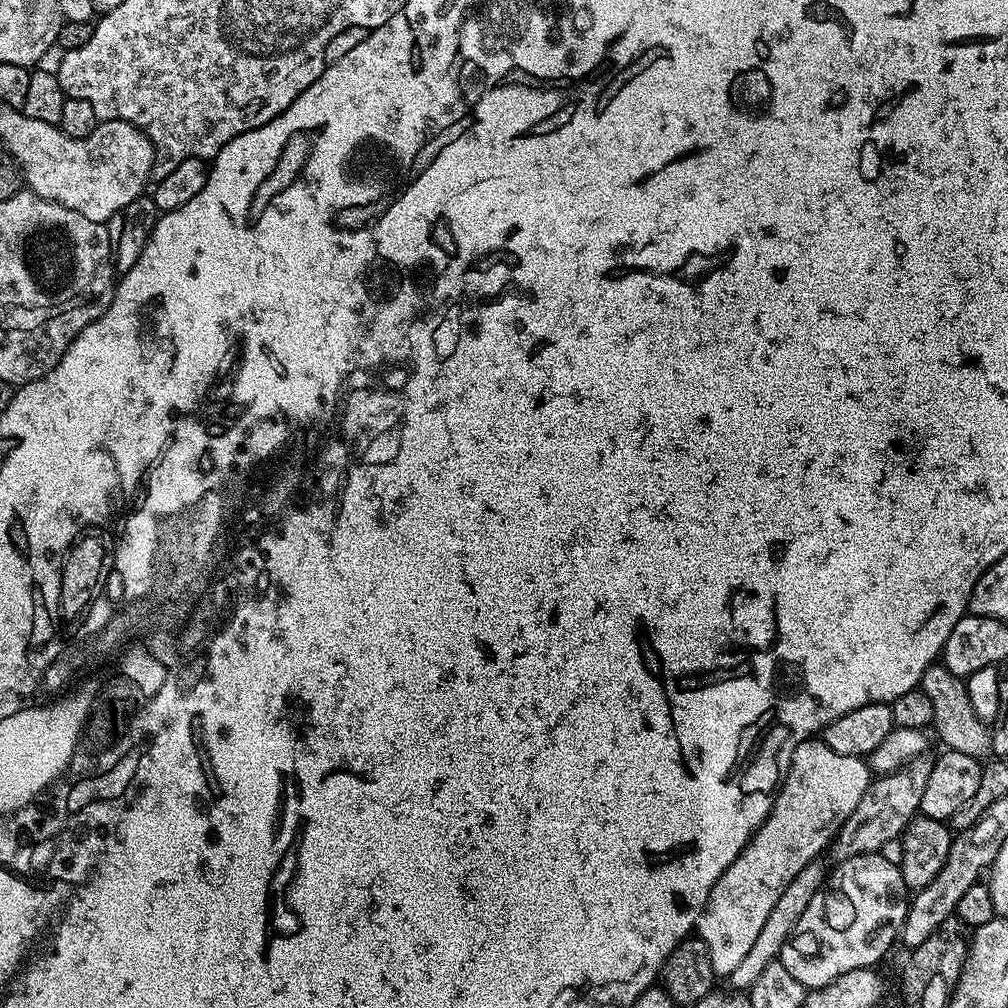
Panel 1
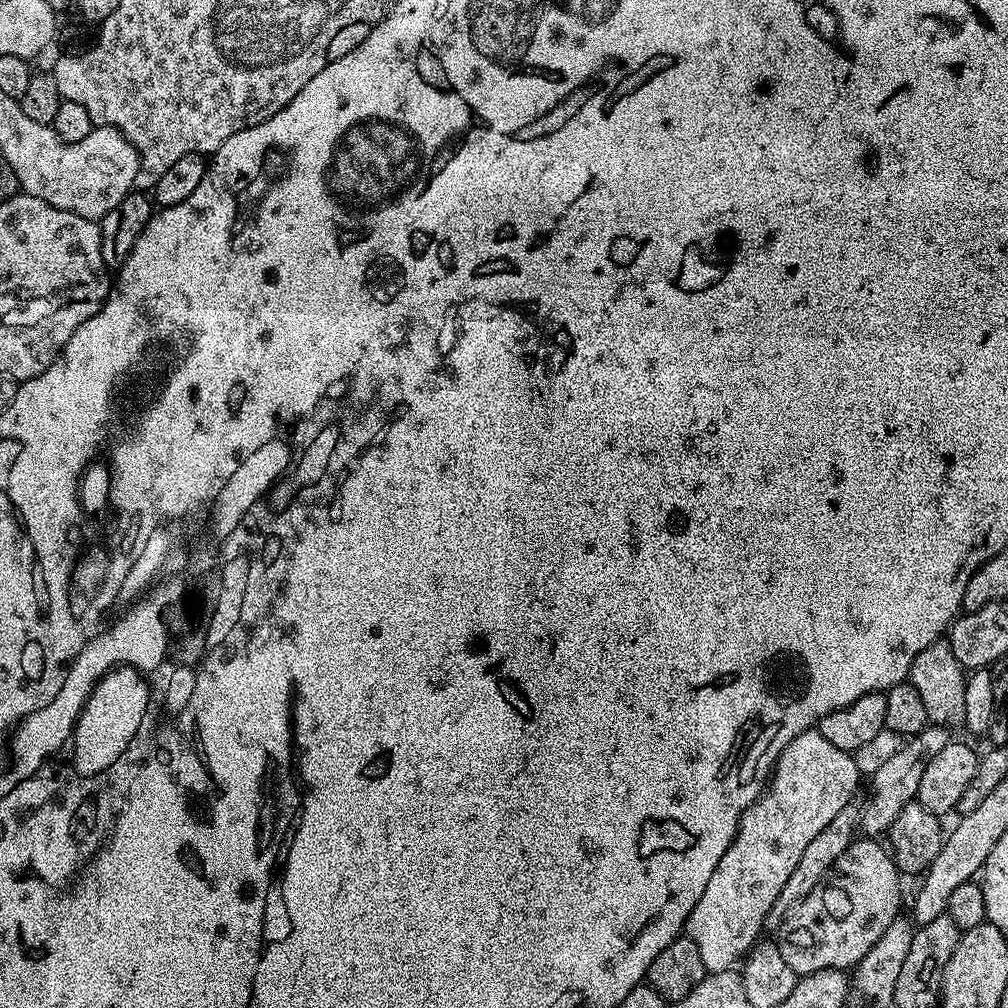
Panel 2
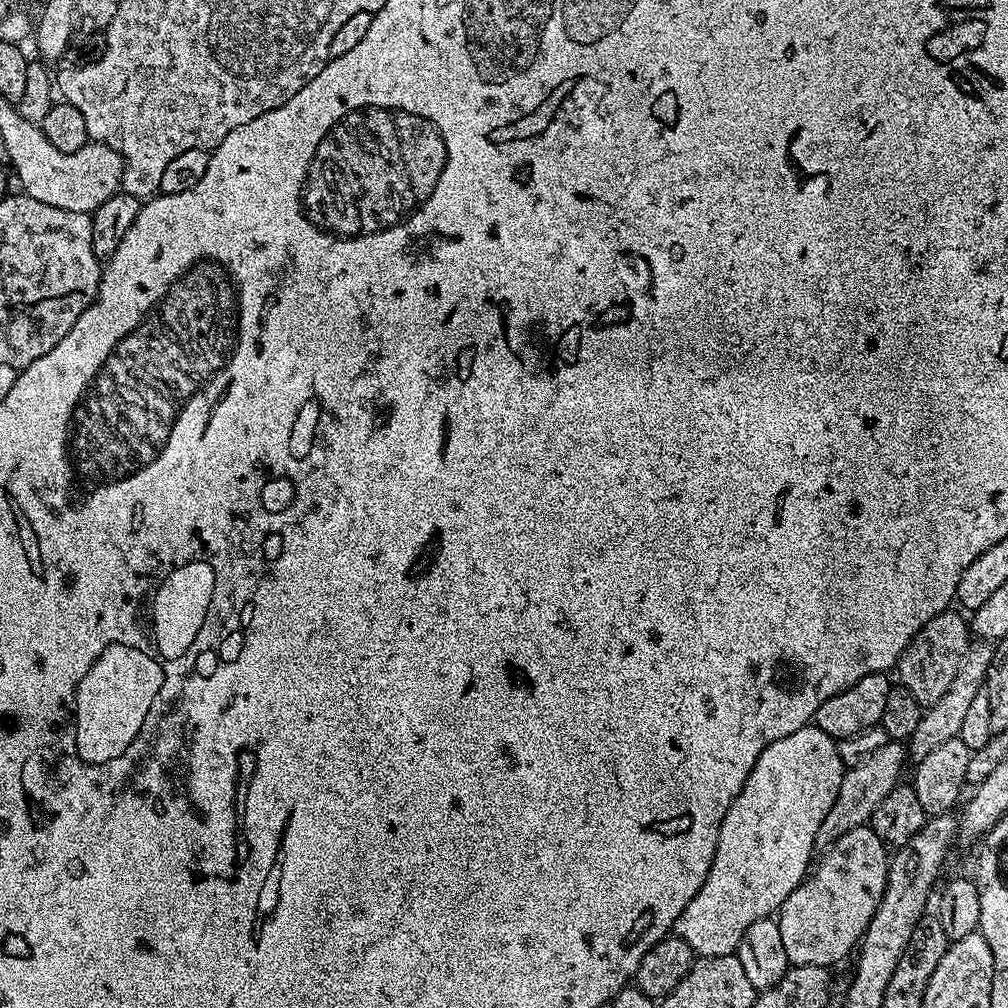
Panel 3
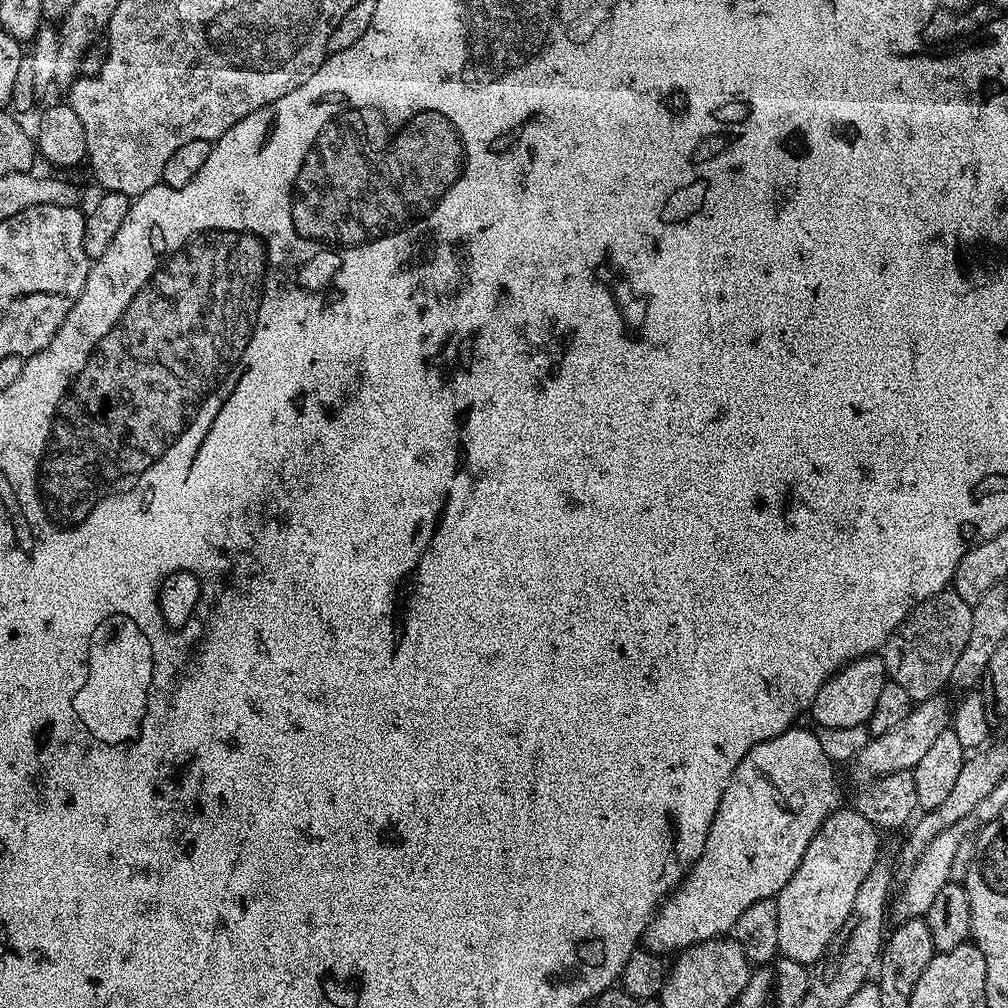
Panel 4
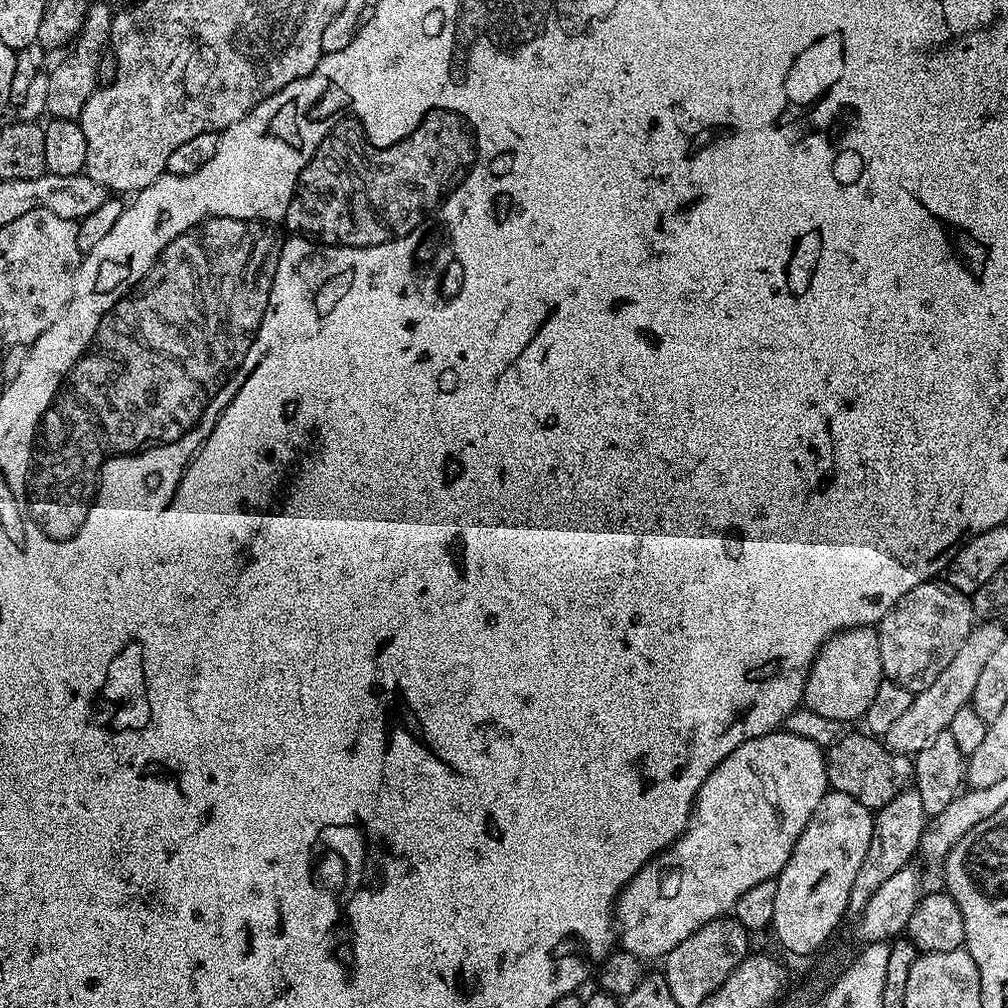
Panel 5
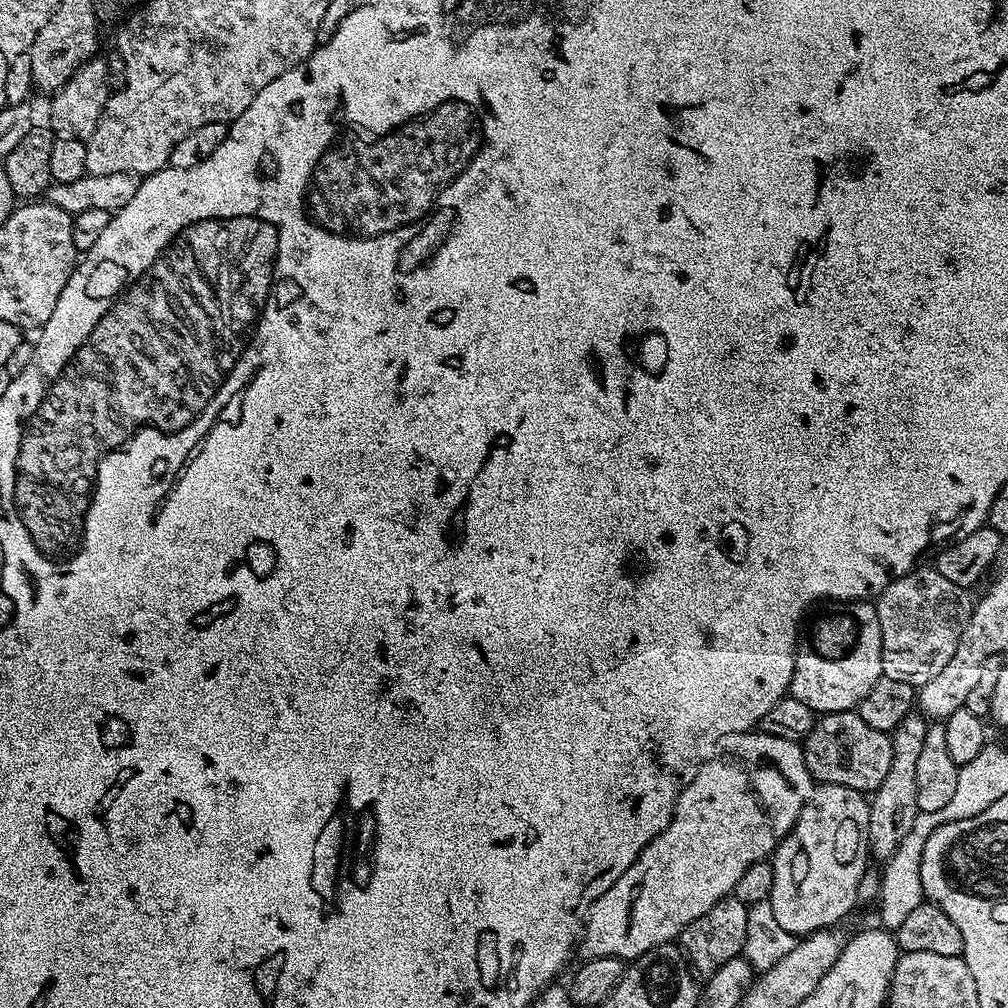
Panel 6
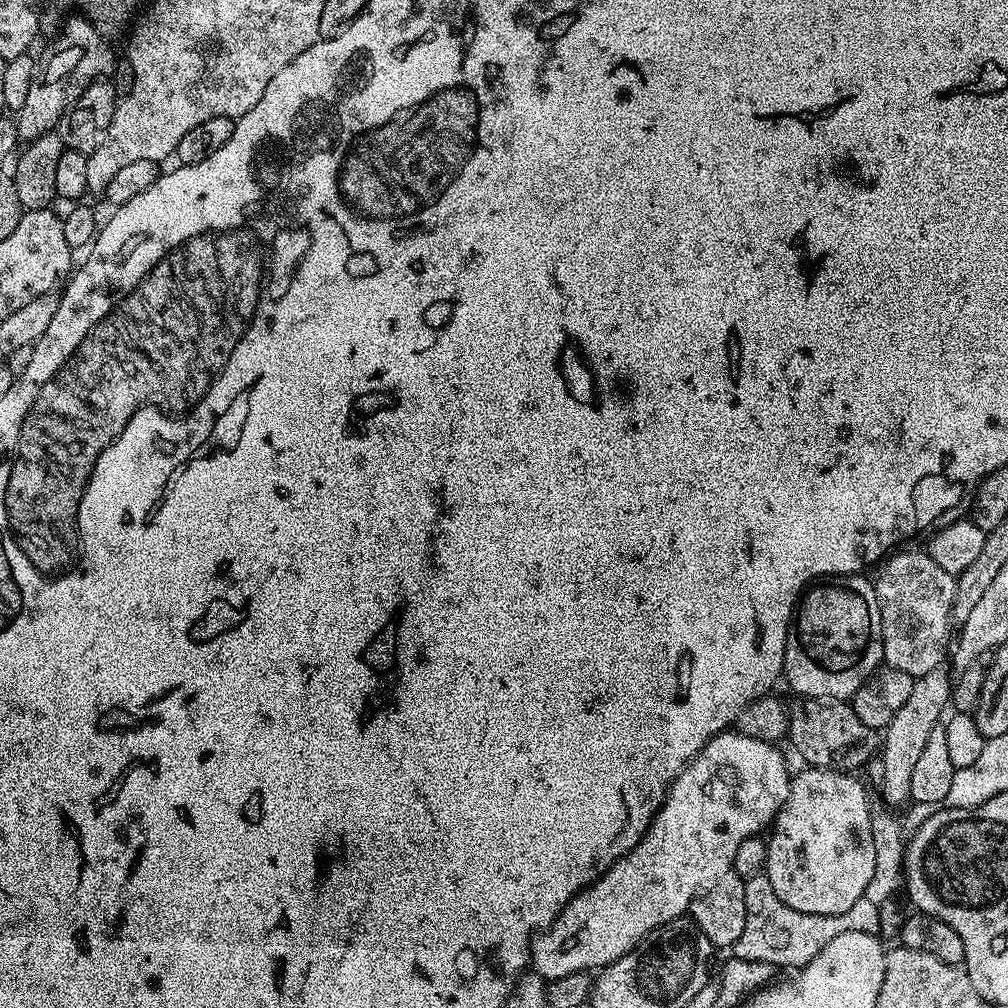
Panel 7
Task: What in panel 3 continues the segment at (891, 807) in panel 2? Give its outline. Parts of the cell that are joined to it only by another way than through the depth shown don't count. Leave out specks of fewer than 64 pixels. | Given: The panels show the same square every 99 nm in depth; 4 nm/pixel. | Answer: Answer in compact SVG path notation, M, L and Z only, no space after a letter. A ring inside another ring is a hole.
M969 643L966 654L954 674L954 682L950 682L946 694L942 694L942 698L938 698L936 704L927 705L921 711L918 730L914 730L911 740L906 744L907 755L911 759L913 756L913 761L919 762L922 758L926 758L926 754L930 754L930 750L942 746L942 742L950 742L959 737L962 721L964 721L970 701L974 699L974 694L978 694L985 687L993 651L991 643Z

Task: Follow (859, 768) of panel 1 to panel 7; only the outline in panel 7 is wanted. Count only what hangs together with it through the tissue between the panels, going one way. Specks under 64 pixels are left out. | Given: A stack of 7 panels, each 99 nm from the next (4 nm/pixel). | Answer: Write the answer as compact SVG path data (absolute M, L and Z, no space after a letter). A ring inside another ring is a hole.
M725 730L710 738L669 786L664 804L652 817L652 824L643 838L593 884L583 888L550 927L533 935L530 964L534 971L545 981L566 978L566 974L575 972L591 973L625 956L656 928L681 919L709 884L732 871L738 846L742 846L746 838L761 835L780 813L793 781L790 772L788 776L783 754L776 748L779 747L775 743L750 738L735 730Z

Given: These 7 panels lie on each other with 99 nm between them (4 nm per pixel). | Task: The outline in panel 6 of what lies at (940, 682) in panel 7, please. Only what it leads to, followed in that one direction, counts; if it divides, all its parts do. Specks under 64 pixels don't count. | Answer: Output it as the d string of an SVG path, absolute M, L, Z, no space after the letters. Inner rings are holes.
M909 714L891 733L894 758L890 762L890 771L886 774L882 786L871 793L868 809L870 810L870 830L868 831L868 851L880 862L887 862L902 846L902 838L914 826L914 818L921 814L918 806L918 757L922 751L922 742L926 742L926 730L929 721L920 714Z

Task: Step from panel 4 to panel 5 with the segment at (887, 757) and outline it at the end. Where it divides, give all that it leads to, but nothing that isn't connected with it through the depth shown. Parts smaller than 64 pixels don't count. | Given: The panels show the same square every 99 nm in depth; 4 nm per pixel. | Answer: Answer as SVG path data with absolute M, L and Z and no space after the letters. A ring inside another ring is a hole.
M980 622L973 627L966 642L962 642L958 654L954 654L950 666L946 666L946 670L942 670L942 674L938 674L938 678L934 682L930 682L930 686L926 686L926 690L915 693L910 707L899 716L894 722L894 726L890 726L890 730L886 730L886 734L882 737L885 748L892 752L900 752L903 756L915 757L917 752L930 746L930 742L934 742L934 738L938 738L938 734L948 731L954 714L958 714L958 710L971 705L974 686L978 683L982 665L990 659L990 653L1006 635L1006 628L996 623L1000 622Z

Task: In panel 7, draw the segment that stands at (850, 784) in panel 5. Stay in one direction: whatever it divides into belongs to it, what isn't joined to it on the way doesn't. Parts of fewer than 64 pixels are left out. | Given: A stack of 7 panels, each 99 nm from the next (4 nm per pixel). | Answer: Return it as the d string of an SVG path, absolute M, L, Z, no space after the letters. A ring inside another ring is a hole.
M819 698L793 701L788 709L788 736L807 767L852 774L863 769L877 755L877 729L865 726L858 714L854 714L851 703L825 702Z

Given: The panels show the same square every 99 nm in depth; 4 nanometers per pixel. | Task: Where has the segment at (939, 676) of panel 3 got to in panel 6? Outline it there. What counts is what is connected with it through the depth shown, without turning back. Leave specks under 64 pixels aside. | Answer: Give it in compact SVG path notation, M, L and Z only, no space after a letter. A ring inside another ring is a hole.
M917 566L904 576L897 576L888 581L888 585L875 597L874 603L878 614L878 626L882 630L882 670L886 678L895 678L898 682L906 682L910 687L920 689L938 674L942 674L942 666L954 658L954 650L958 650L958 638L962 638L962 630L966 630L966 622L972 613L974 603L969 589L949 582L938 574L935 567Z

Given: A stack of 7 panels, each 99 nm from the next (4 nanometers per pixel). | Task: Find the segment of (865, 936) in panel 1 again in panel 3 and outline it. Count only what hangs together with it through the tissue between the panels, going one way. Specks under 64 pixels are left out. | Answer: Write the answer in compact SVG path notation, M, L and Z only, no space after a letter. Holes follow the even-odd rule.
M871 826L842 834L821 856L824 857L820 865L818 860L778 913L782 942L793 965L828 968L843 956L851 957L864 939L864 931L870 926L886 890L890 852Z

